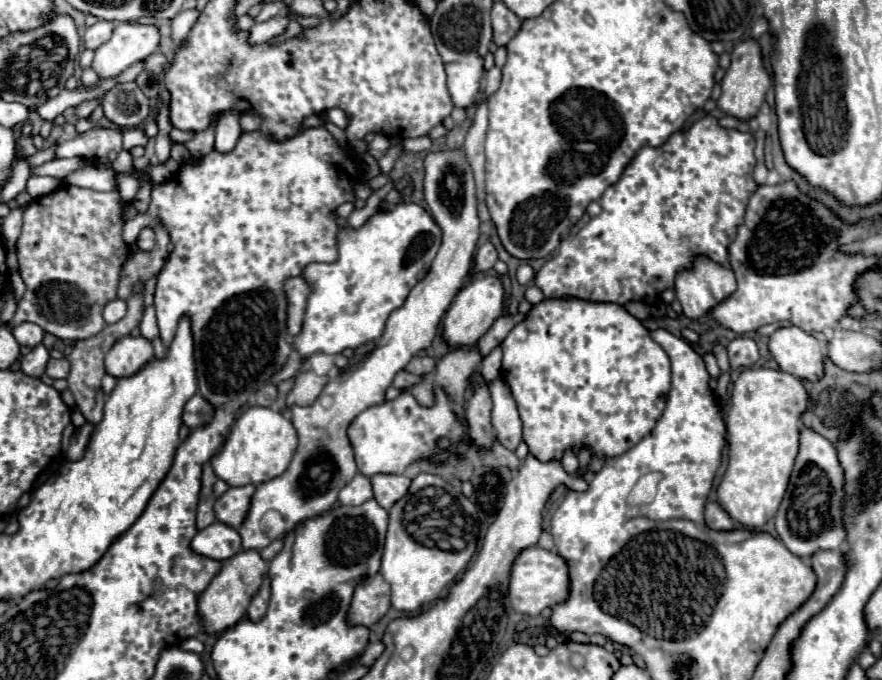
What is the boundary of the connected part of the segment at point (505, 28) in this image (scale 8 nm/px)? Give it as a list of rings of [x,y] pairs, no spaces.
[[[501,1],[493,3],[491,21],[493,21],[493,43],[497,47],[507,45],[507,41],[511,41],[511,37],[515,37],[515,33],[519,31],[519,25],[521,25],[521,19],[515,17]]]

